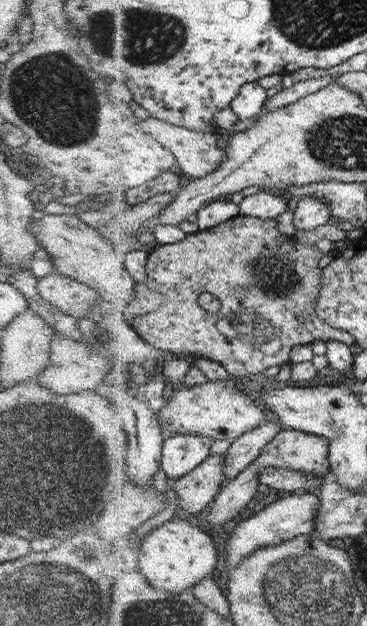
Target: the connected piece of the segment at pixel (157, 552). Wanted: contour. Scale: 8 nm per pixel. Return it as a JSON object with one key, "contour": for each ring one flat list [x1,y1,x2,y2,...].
{"contour":[[177,514,160,528,152,529,143,542,137,542,141,548,141,569,152,583,152,586,176,594,192,590,195,584,212,576,220,554,212,536,202,530,198,524,185,520,184,515]]}

